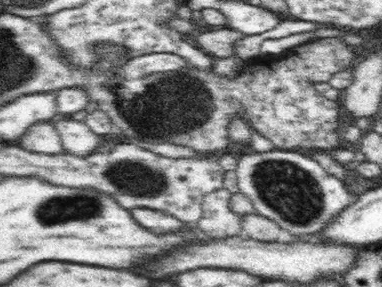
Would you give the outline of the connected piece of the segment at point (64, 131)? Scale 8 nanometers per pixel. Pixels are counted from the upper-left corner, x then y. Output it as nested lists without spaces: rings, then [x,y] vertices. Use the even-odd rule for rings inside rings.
[[[57,114],[52,122],[66,151],[75,157],[89,157],[97,149],[100,135],[91,131],[84,121],[73,120]]]

